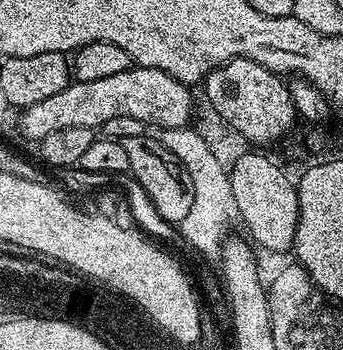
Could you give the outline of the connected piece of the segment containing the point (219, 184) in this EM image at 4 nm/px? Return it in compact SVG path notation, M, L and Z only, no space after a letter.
M194 127L161 129L157 132L161 144L176 155L178 161L188 171L193 185L193 203L187 218L179 222L179 229L185 239L198 251L214 256L221 250L227 236L230 213L232 217L232 189L227 168L215 158L210 142L202 137Z

